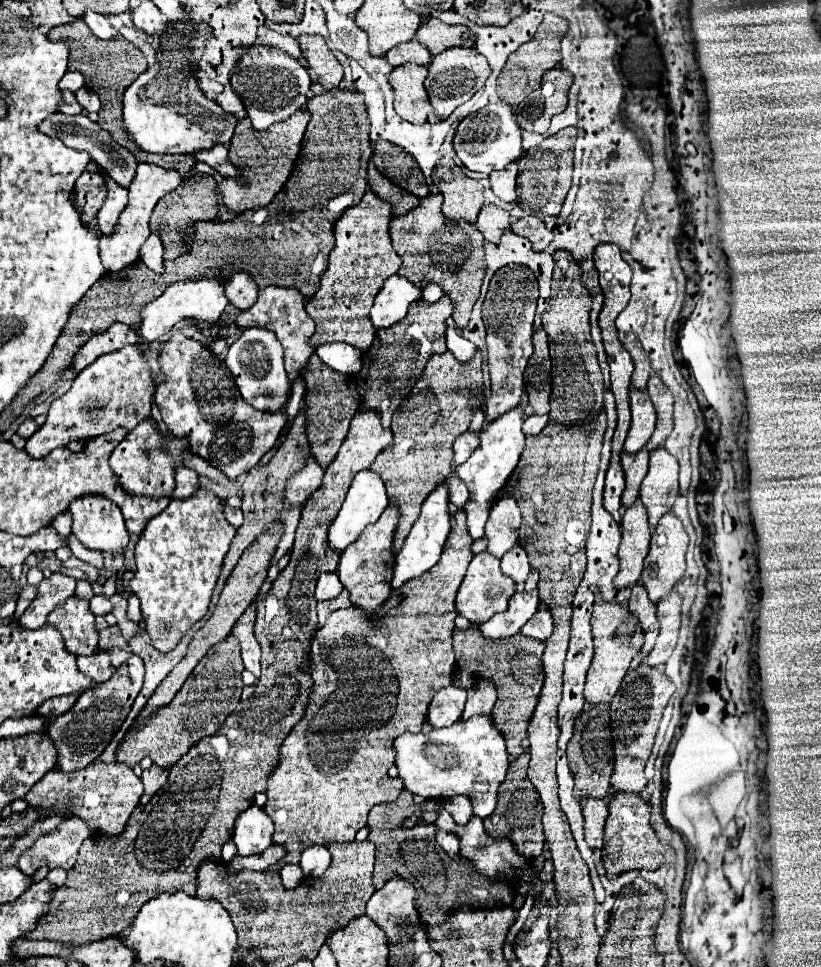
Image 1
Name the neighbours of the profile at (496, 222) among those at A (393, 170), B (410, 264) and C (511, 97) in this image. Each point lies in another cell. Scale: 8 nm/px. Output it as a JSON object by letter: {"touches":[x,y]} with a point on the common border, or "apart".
{"A":"apart","B":{"touches":[479,231]},"C":"apart"}

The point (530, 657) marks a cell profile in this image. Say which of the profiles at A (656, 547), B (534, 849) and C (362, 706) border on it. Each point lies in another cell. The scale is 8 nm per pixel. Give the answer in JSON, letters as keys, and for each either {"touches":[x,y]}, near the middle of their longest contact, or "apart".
{"A":"apart","B":{"touches":[518,755]},"C":{"touches":[452,648]}}

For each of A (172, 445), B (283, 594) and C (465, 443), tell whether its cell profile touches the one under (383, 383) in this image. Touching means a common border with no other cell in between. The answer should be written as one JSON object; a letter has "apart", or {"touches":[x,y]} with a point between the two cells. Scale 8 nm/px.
{"A":"apart","B":{"touches":[378,416]},"C":"apart"}

